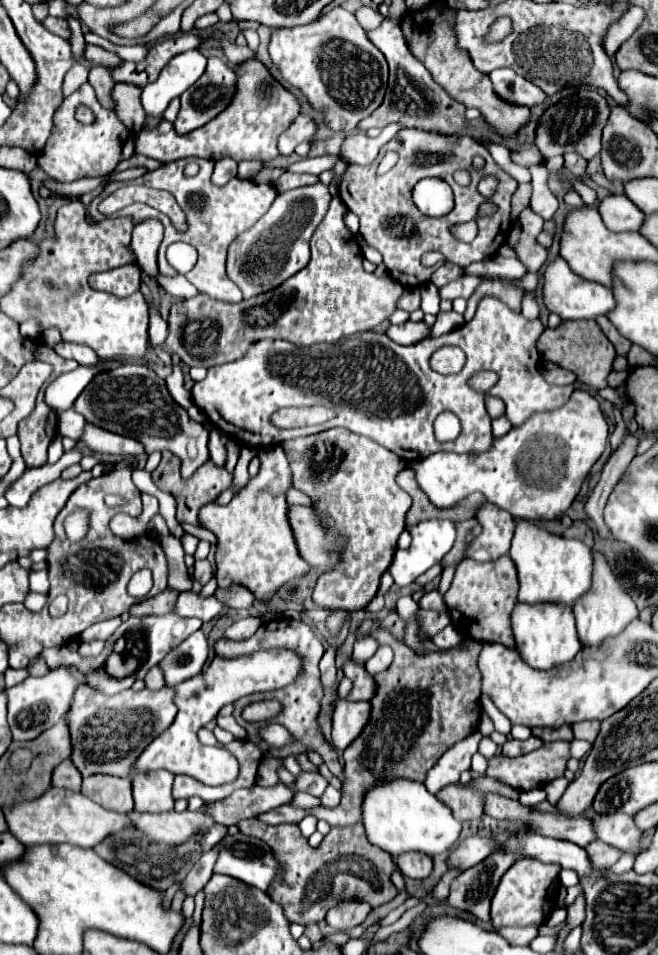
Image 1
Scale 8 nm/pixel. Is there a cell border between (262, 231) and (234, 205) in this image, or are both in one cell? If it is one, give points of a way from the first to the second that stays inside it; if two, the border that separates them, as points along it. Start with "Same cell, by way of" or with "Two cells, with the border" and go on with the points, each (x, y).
Two cells, with the border (227, 273), (226, 263), (229, 246), (238, 235), (252, 228), (253, 224), (256, 224), (257, 220), (268, 212), (268, 209), (270, 209), (279, 193)

